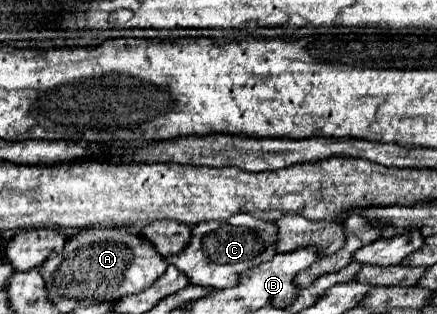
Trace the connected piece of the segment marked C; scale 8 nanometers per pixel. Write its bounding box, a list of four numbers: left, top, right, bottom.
[166,214,278,288]

